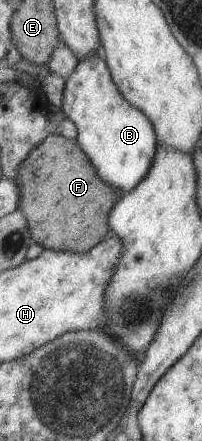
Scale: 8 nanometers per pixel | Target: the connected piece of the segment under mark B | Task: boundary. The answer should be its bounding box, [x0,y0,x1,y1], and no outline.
[60,52,157,192]

